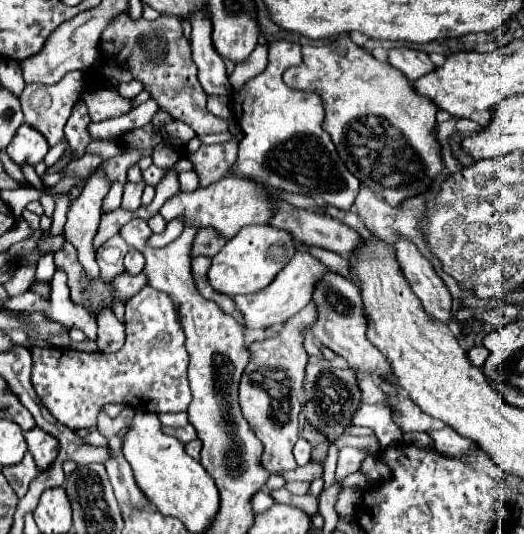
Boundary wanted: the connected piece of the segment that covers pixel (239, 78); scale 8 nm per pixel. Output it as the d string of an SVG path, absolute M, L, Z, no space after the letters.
M267 43L265 45L257 45L247 61L243 61L241 65L235 65L235 71L229 77L233 89L239 89L247 79L259 75L265 69L265 65L267 65L267 49L269 49Z

